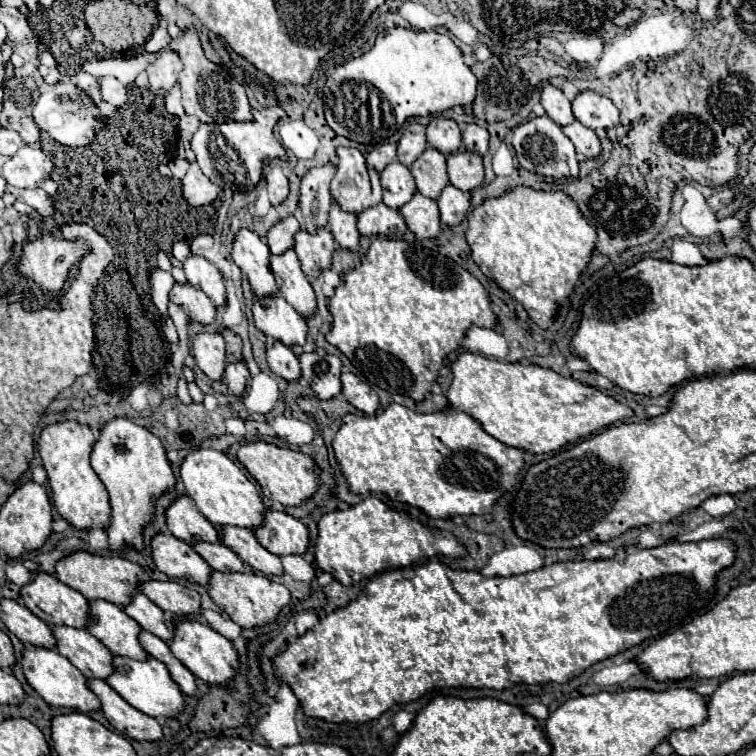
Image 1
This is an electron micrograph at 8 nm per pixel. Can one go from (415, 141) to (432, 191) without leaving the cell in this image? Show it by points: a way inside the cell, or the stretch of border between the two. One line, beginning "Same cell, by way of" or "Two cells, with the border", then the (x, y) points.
Two cells, with the border (410, 167), (418, 159), (418, 156), (420, 156), (420, 154), (424, 152), (428, 144)

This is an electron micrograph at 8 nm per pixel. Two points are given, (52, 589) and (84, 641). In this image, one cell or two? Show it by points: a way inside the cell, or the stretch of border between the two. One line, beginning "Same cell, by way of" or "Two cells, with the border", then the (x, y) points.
Two cells, with the border (51, 627), (66, 625), (74, 628), (86, 629)

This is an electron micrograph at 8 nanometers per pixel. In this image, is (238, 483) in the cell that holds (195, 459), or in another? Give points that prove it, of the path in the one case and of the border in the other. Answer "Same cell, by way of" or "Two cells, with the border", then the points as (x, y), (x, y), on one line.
Same cell, by way of (192, 470)

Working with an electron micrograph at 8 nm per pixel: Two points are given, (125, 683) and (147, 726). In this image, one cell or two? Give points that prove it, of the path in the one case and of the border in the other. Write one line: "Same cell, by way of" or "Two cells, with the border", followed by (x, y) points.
Two cells, with the border (106, 679), (106, 682), (128, 704), (131, 704), (136, 710), (140, 710), (140, 712), (144, 712), (144, 714), (161, 721)

